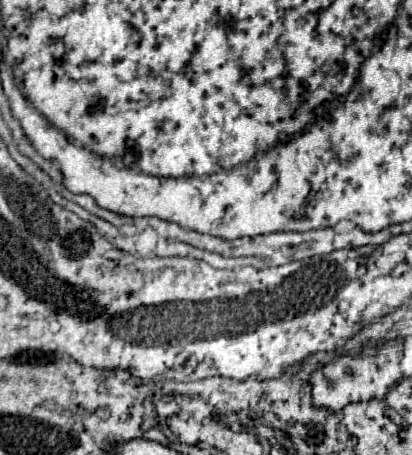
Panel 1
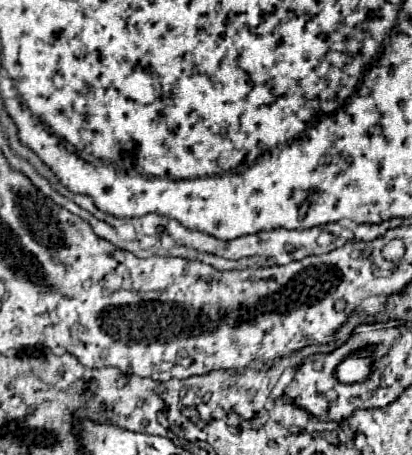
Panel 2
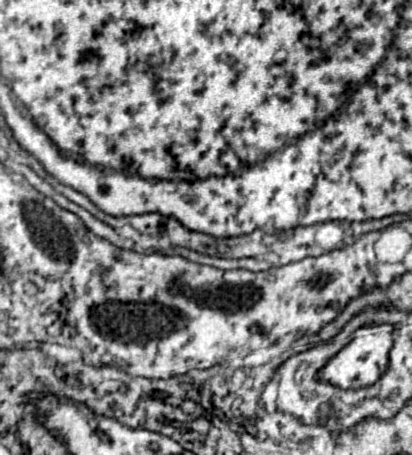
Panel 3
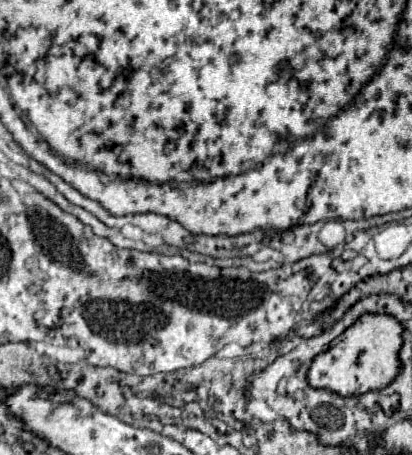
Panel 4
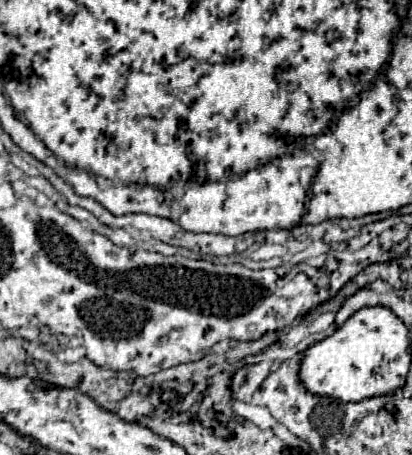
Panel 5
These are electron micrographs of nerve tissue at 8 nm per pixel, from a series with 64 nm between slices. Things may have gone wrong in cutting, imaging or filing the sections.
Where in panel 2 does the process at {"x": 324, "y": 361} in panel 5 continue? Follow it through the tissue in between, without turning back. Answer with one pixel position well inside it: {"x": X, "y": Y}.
{"x": 358, "y": 367}

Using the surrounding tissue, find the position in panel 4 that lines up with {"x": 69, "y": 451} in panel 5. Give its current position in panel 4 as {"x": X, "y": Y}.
{"x": 69, "y": 451}

